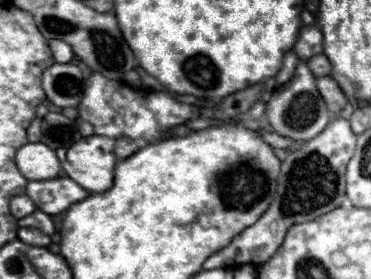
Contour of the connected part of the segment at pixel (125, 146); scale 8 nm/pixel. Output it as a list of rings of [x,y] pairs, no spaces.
[[[118,138],[116,140],[114,154],[116,154],[118,160],[124,160],[124,158],[132,156],[136,150],[138,150],[138,142],[136,140],[132,140],[132,138]]]

